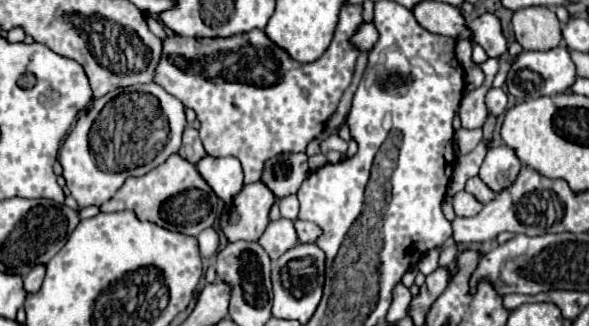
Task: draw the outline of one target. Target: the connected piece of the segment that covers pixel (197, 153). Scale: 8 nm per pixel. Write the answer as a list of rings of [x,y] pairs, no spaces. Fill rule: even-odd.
[[[193,127],[185,129],[185,133],[183,133],[183,145],[179,149],[179,155],[183,159],[187,159],[189,163],[193,163],[193,165],[197,165],[207,155],[207,151],[203,149],[203,143],[199,139],[199,131],[197,129],[193,129]]]

